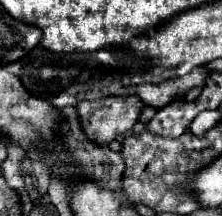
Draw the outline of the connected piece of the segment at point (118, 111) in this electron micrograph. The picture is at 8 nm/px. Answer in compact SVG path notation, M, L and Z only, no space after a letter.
M107 96L101 100L83 100L77 114L83 132L99 146L109 144L117 136L133 128L143 102L139 96Z

